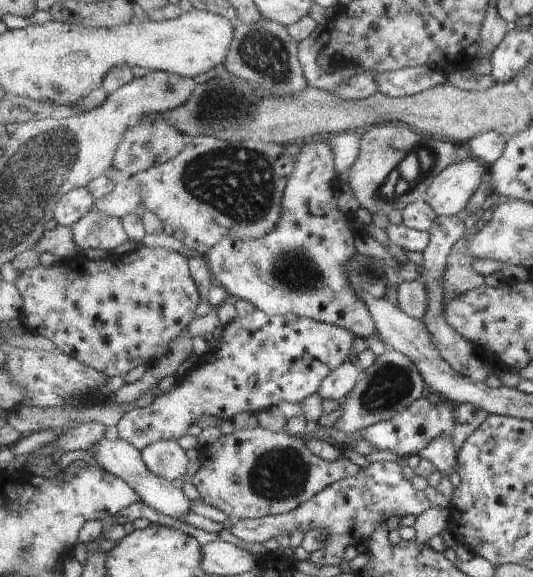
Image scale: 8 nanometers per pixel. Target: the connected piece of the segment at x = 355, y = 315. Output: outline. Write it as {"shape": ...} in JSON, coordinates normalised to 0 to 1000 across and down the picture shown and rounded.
{"shape":[[[604,237],[600,243],[583,243],[583,246],[570,250],[565,263],[553,272],[553,295],[550,295],[550,302],[546,302],[546,308],[542,308],[542,319],[538,319],[538,326],[535,326],[535,333],[531,334],[531,371],[527,371],[527,381],[523,381],[520,395],[516,395],[512,402],[505,402],[497,412],[490,412],[490,416],[437,416],[437,412],[418,412],[396,437],[381,440],[381,447],[386,449],[396,471],[400,471],[405,490],[417,494],[426,503],[428,510],[443,513],[443,518],[467,520],[482,536],[490,536],[507,546],[550,542],[563,549],[580,549],[598,558],[617,560],[625,565],[644,568],[644,572],[659,575],[666,586],[687,588],[692,582],[707,582],[705,558],[700,555],[700,548],[692,541],[689,527],[670,513],[666,499],[660,499],[659,489],[655,489],[657,475],[651,458],[659,458],[660,447],[672,438],[668,432],[668,414],[677,392],[666,371],[659,367],[647,369],[640,364],[636,343],[632,343],[632,329],[638,319],[640,315],[630,296],[629,260],[625,260],[617,241]]]}

